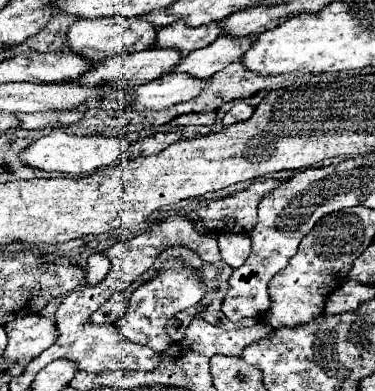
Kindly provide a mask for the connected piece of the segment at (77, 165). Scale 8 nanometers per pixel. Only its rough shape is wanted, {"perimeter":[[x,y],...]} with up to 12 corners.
{"perimeter":[[62,130],[20,152],[30,168],[90,174],[124,150],[114,136]]}

